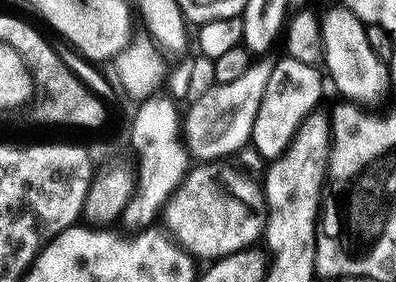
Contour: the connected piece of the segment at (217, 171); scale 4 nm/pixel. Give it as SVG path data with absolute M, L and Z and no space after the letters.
M200 162L189 171L183 182L169 197L162 208L162 220L168 223L167 231L185 252L193 257L201 256L204 262L220 259L235 252L242 252L253 247L256 239L263 237L268 222L268 206L264 199L264 190L259 179L247 176L236 168L231 168L228 162Z

